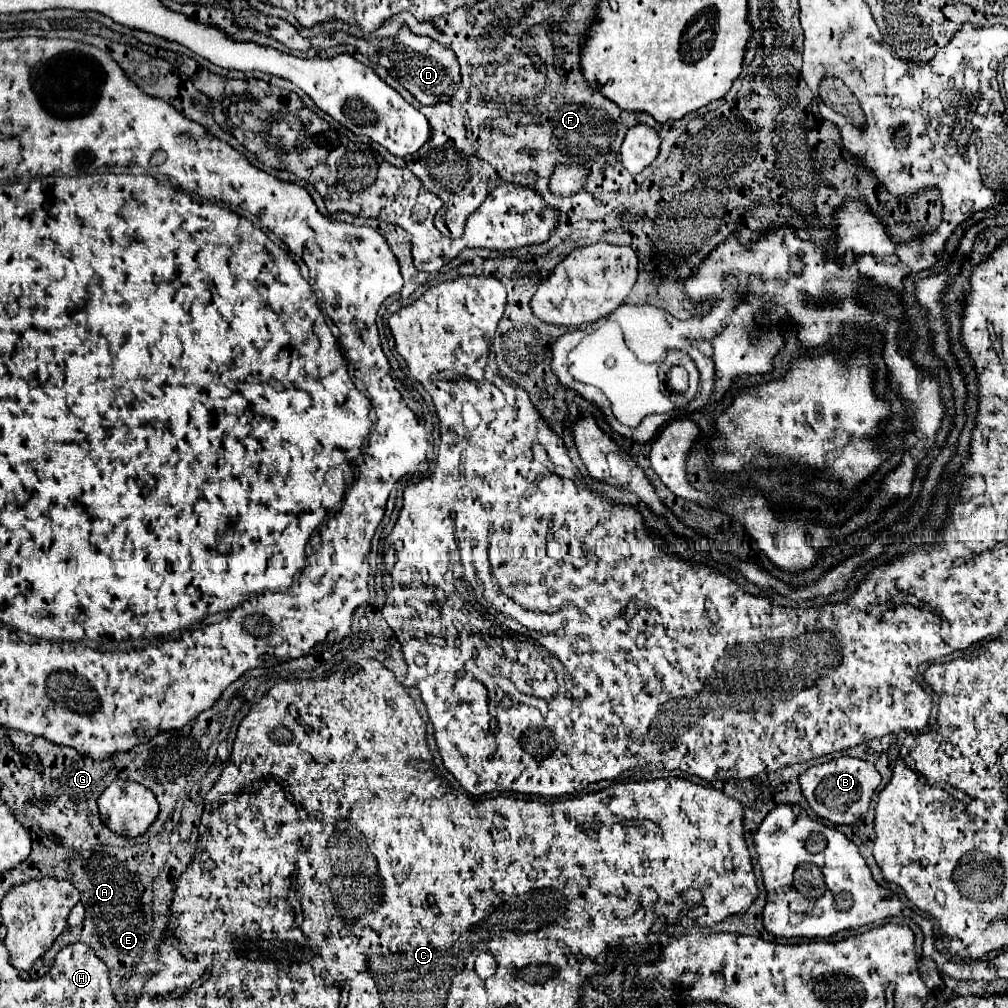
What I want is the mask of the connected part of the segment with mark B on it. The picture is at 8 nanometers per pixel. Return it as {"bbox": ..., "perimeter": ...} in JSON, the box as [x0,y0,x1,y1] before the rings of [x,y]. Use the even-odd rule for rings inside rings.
{"bbox":[800,757,880,825],"perimeter":[[[838,757],[828,763],[814,765],[800,775],[800,787],[814,813],[834,825],[860,823],[868,813],[872,795],[878,785],[880,785],[880,773],[876,771],[876,767],[868,761],[852,757]]]}

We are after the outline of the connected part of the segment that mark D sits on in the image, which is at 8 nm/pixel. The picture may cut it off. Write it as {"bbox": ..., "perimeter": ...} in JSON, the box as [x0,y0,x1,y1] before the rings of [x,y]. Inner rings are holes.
{"bbox":[374,27,462,105],"perimeter":[[[404,27],[396,37],[396,43],[392,39],[390,41],[380,39],[374,45],[376,45],[374,53],[382,53],[378,55],[378,63],[384,65],[388,73],[392,73],[392,77],[396,77],[398,83],[402,83],[422,105],[448,103],[452,95],[458,91],[462,81],[460,65],[456,61],[456,55],[448,47],[440,45],[438,41],[430,37],[414,35],[408,27]]]}

